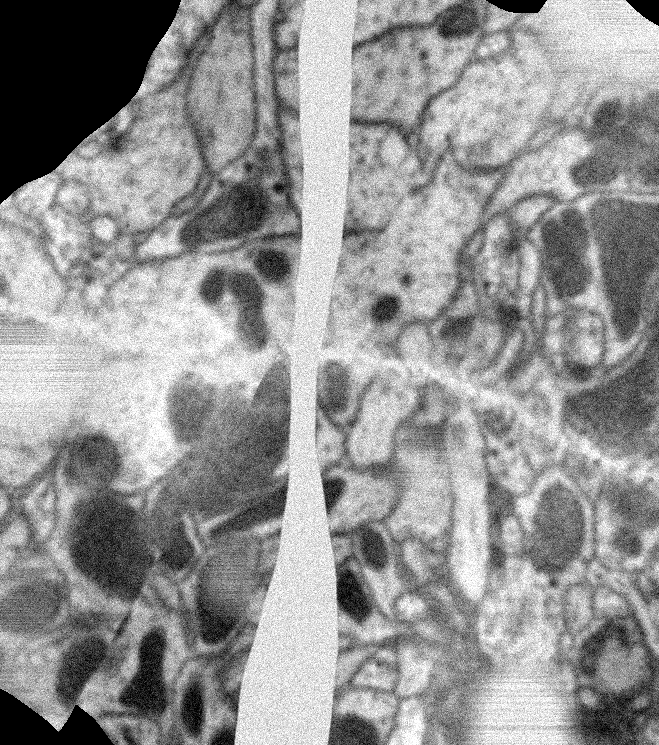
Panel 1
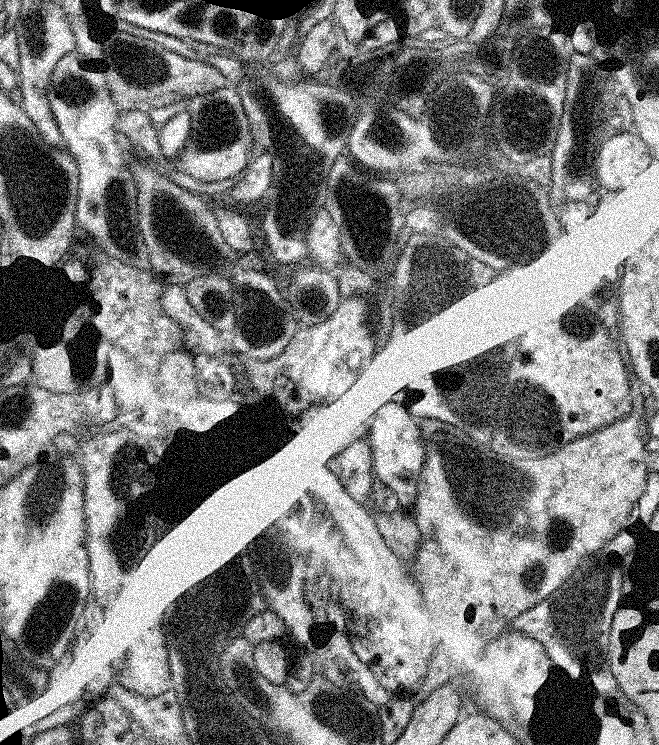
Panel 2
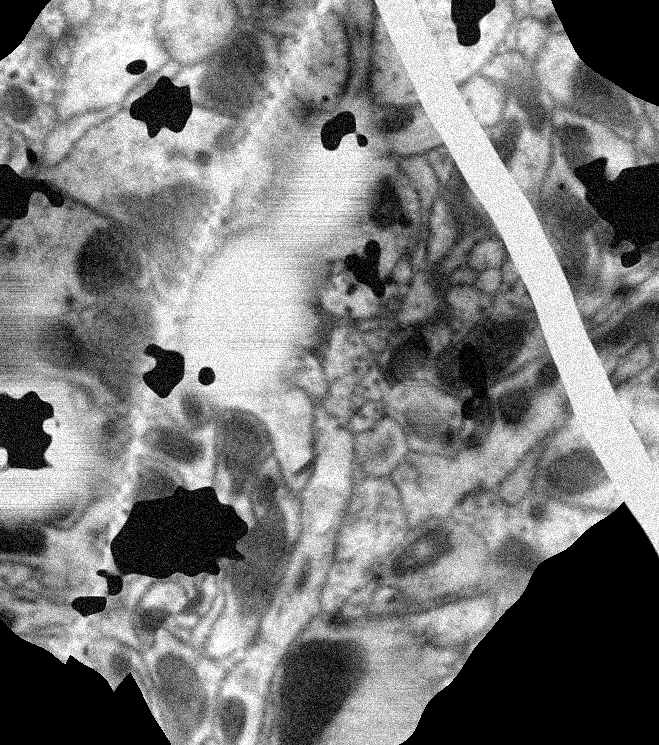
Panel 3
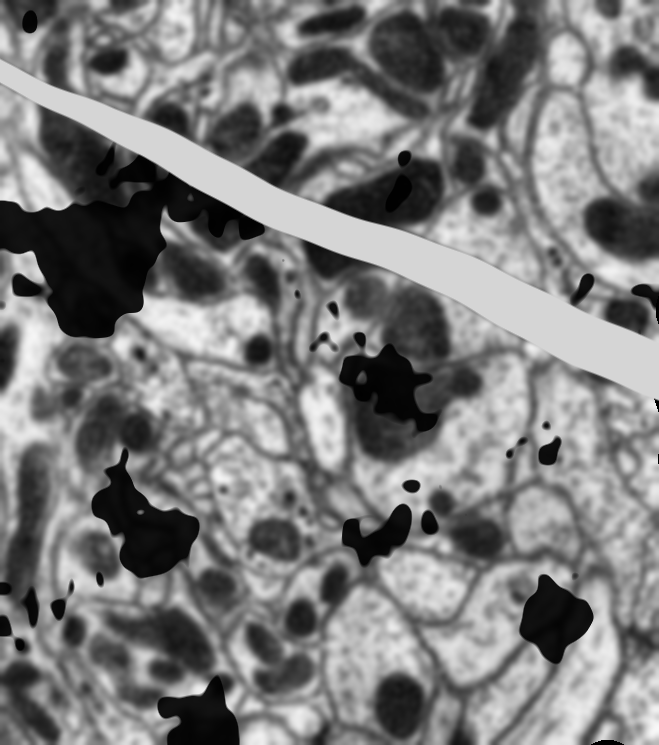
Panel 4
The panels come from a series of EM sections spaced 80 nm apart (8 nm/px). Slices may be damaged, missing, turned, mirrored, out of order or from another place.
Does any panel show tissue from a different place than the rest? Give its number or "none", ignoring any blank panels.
none

